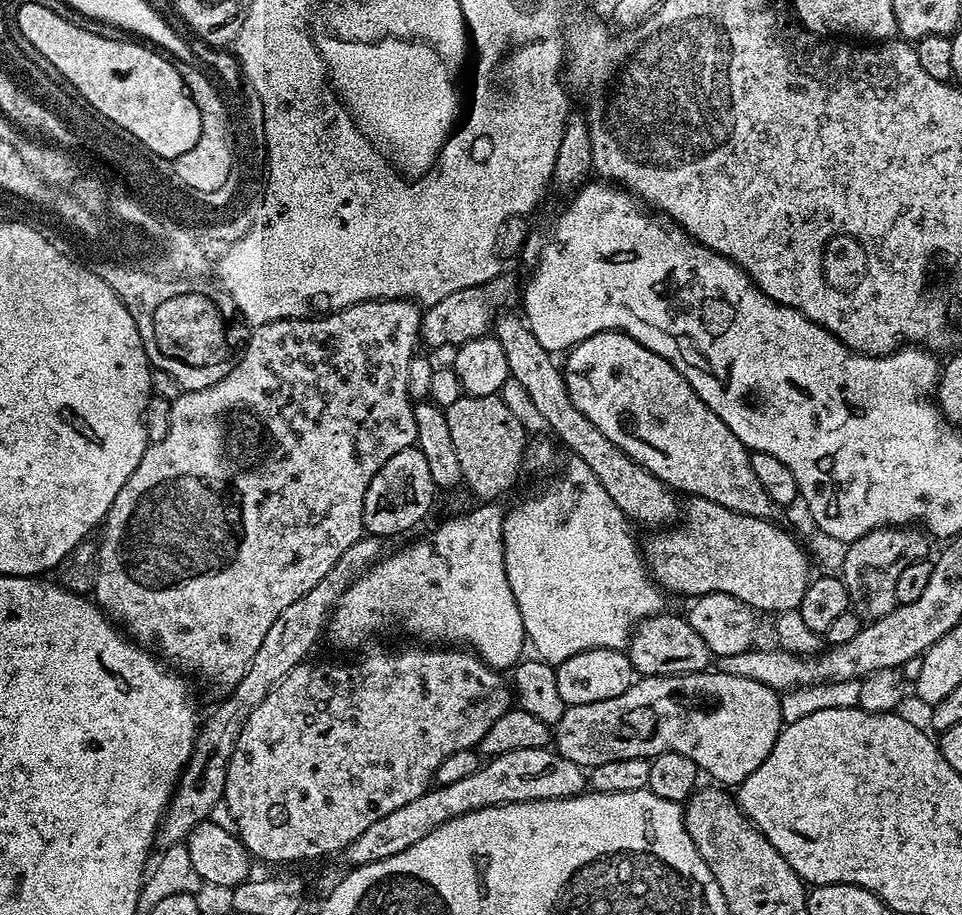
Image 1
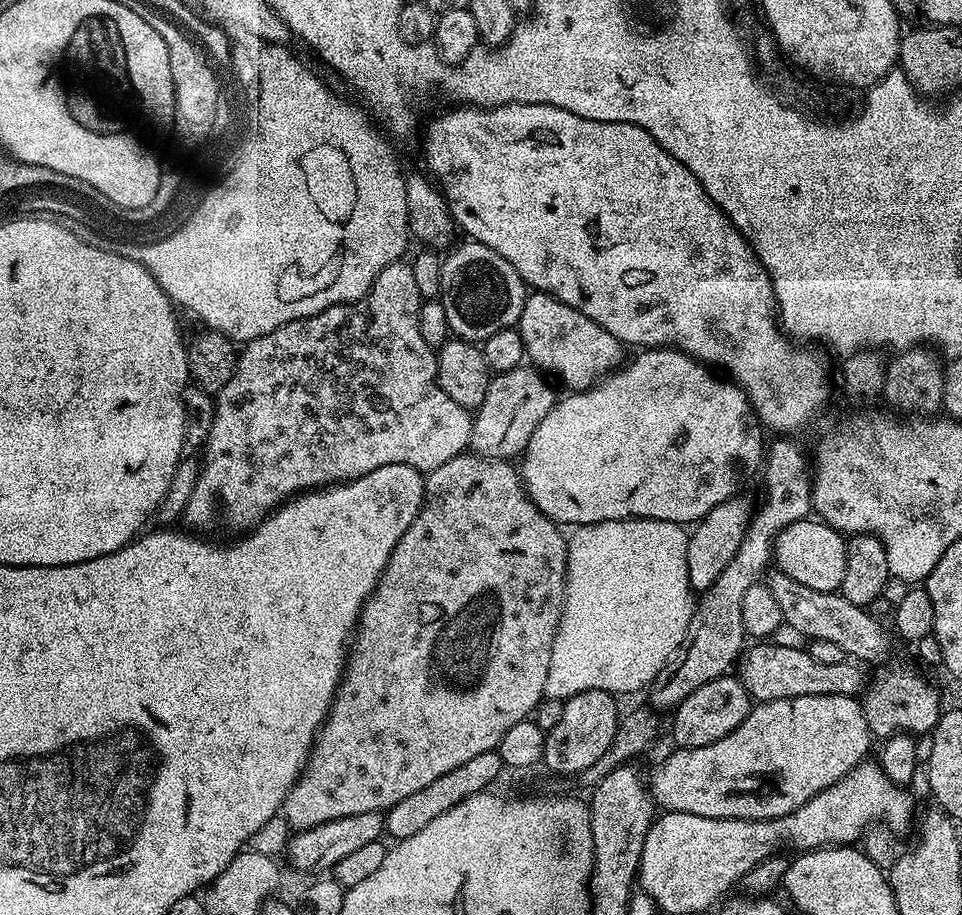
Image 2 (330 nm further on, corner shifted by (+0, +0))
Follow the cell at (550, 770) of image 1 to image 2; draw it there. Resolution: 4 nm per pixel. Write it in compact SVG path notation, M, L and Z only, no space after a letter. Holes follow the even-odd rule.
M799 696L757 703L748 717L726 738L710 746L676 748L646 780L653 801L664 812L694 814L719 820L776 820L797 812L807 800L834 786L859 764L865 763L874 737L866 726L864 705L855 696Z

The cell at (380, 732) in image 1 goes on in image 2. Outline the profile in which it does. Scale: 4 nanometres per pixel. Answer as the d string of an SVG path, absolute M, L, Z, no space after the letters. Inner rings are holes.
M461 454L450 458L450 462L445 462L443 466L438 466L438 470L427 473L424 482L424 504L420 508L420 513L414 518L414 522L410 522L406 534L402 534L402 538L398 538L398 542L386 562L384 573L376 584L376 589L368 595L364 610L360 613L360 620L356 624L350 651L346 656L344 674L336 688L336 696L332 699L332 708L328 711L328 717L324 719L323 728L316 734L316 741L312 743L312 753L308 756L308 761L304 763L304 771L296 779L296 784L288 791L288 796L284 800L282 816L288 819L292 830L322 826L322 822L334 822L334 818L350 818L350 814L383 813L385 810L393 808L398 802L402 802L402 798L410 798L410 794L418 794L418 790L430 786L430 782L434 782L434 778L442 778L442 774L462 766L462 762L470 762L470 758L476 757L477 754L486 754L499 749L502 734L506 734L506 730L510 730L510 726L518 726L518 722L529 719L545 699L550 674L550 650L560 625L560 615L564 609L564 582L568 579L568 541L565 533L560 533L563 532L561 525L557 524L555 520L546 518L546 514L542 514L542 510L538 510L538 506L534 506L534 502L528 496L528 491L524 489L521 473L518 471L517 465L516 468L514 465L515 463L506 460L494 460L490 456Z

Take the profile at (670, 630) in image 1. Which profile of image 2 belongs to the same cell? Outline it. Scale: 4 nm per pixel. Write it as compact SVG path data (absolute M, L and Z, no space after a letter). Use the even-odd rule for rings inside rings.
M756 642L747 649L746 659L739 665L738 679L753 701L785 700L799 696L855 696L866 687L859 663L840 660L815 660L807 647L791 649L771 642Z

